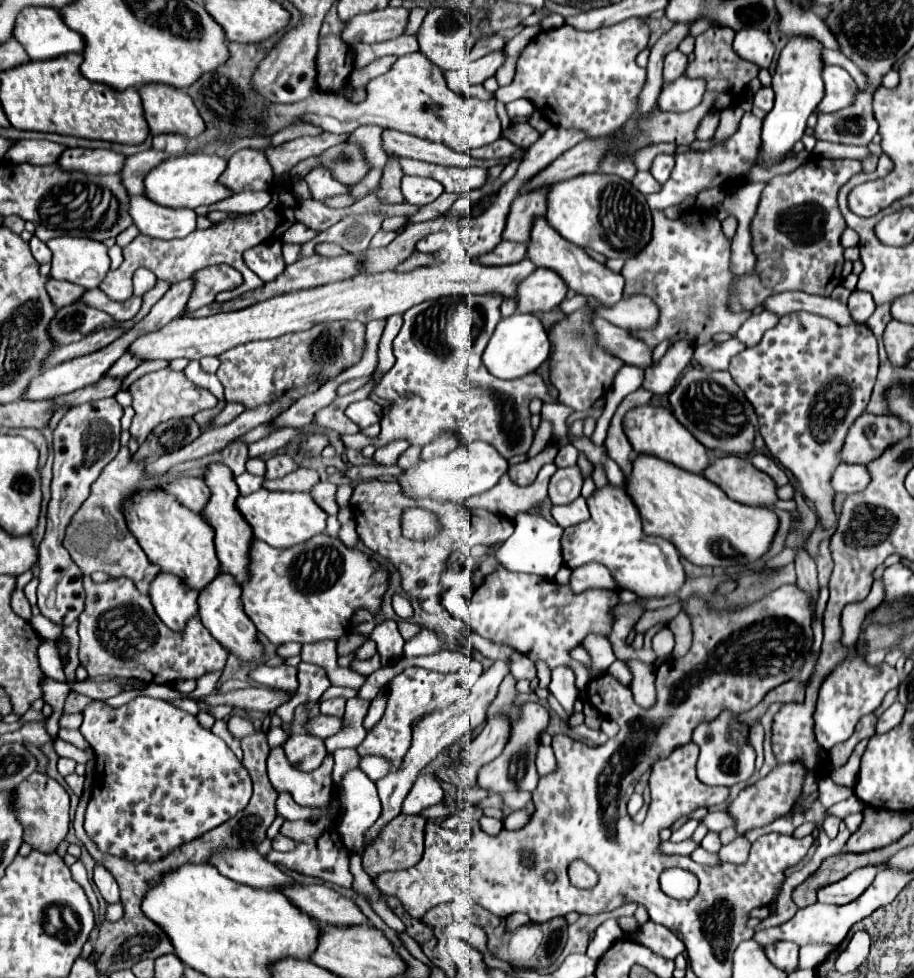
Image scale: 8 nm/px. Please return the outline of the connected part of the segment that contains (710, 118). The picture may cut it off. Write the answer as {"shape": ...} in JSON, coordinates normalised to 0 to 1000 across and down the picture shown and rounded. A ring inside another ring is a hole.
{"shape":[[[782,113],[776,115],[775,118],[772,118],[768,122],[768,124],[761,134],[761,141],[764,143],[778,142],[781,139],[782,134],[786,130],[787,123],[788,123],[787,115],[782,115]]]}

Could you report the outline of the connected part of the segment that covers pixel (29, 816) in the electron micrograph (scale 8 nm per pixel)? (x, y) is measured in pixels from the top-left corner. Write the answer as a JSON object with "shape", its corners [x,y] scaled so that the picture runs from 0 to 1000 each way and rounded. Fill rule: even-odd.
{"shape":[[[37,789],[15,808],[15,820],[20,826],[20,836],[26,845],[26,861],[31,861],[37,869],[59,871],[61,865],[74,853],[74,843],[77,843],[74,836],[77,814],[70,808],[70,804],[46,789]]]}

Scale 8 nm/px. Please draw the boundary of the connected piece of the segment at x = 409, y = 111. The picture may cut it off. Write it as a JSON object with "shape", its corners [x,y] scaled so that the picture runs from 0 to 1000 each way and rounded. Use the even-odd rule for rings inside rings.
{"shape":[[[460,53],[438,57],[422,76],[405,82],[403,100],[394,106],[381,104],[363,94],[341,94],[335,104],[295,108],[291,115],[291,137],[302,137],[322,121],[333,121],[363,137],[383,137],[396,127],[411,127],[416,131],[431,131],[464,143],[488,147],[499,155],[512,155],[547,141],[543,100],[523,102],[495,94],[481,70],[468,63],[468,59]]]}

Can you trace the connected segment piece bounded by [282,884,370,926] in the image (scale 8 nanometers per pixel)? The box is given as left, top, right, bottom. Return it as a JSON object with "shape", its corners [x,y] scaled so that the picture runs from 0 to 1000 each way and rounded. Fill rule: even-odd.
{"shape":[[[322,904],[317,908],[311,908],[309,912],[319,920],[319,924],[330,928],[350,945],[394,947],[405,943],[383,918],[370,914],[368,910],[354,904],[346,906]]]}

